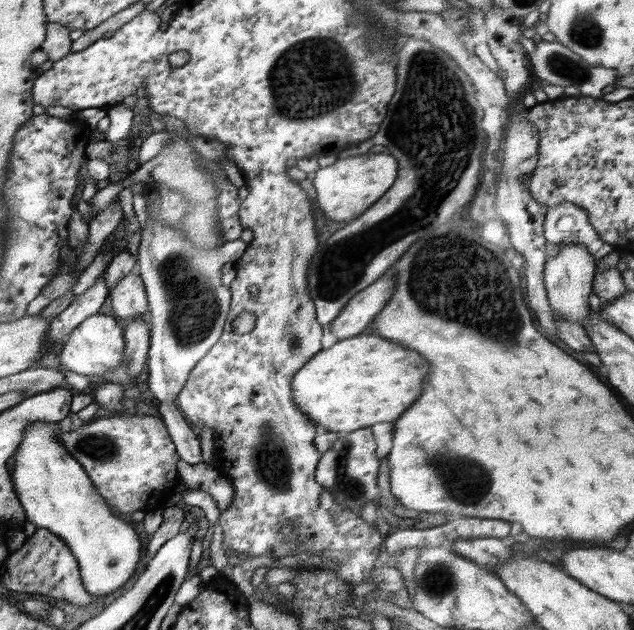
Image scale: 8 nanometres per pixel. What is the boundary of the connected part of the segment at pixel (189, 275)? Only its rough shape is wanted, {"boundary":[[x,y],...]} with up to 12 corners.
{"boundary":[[147,214],[136,269],[149,307],[149,389],[180,459],[200,439],[173,402],[223,333],[221,269]]}

